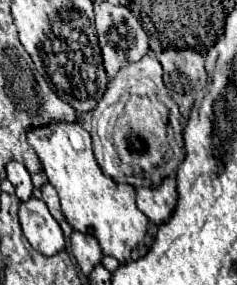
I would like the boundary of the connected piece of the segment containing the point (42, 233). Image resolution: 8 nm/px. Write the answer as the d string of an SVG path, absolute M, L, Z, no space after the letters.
M30 197L20 203L20 225L30 245L42 255L50 257L64 249L64 235L56 219L50 215L42 199Z

